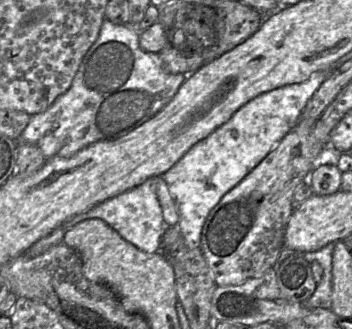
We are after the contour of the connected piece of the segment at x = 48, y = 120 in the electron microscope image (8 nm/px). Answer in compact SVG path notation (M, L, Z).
M105 19L97 40L83 57L69 89L45 112L31 116L16 142L36 145L46 160L55 156L69 158L95 142L123 137L153 118L173 99L188 75L167 72L159 53L145 52L140 48L139 35L137 26L116 25Z

